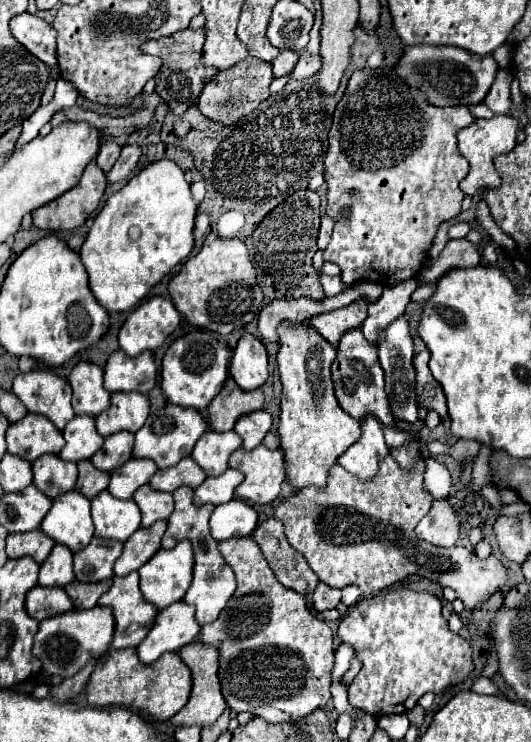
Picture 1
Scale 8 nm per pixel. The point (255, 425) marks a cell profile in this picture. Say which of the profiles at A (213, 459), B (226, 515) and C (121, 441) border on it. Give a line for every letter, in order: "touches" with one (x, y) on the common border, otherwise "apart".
A: touches (240, 436)
B: apart
C: apart

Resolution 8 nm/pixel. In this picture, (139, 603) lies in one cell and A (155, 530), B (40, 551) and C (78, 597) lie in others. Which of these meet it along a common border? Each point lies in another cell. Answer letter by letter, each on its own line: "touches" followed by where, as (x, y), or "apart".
A: touches (125, 574)
B: apart
C: touches (106, 591)

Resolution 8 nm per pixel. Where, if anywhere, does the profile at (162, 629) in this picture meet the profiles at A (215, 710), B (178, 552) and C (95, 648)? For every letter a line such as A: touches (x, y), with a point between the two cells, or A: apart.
A: touches (187, 644)
B: touches (169, 604)
C: apart

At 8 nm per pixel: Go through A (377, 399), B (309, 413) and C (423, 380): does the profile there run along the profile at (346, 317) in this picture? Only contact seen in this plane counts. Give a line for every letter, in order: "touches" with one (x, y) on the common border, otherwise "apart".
A: touches (344, 334)
B: touches (321, 335)
C: apart

